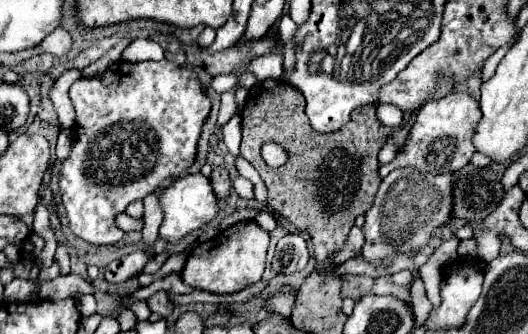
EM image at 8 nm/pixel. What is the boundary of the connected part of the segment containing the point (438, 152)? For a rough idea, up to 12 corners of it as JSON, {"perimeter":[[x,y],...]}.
{"perimeter":[[468,93],[428,101],[406,145],[380,165],[452,173],[476,151],[482,111]]}

